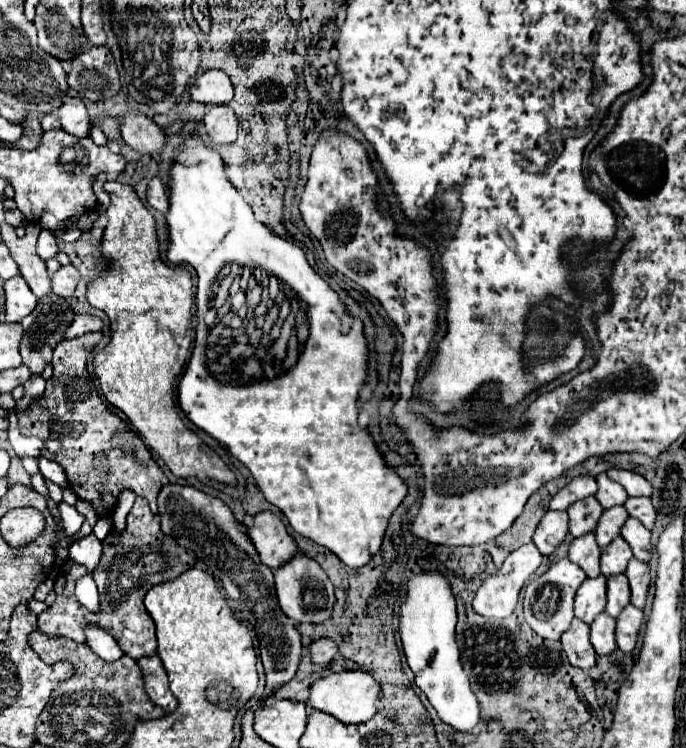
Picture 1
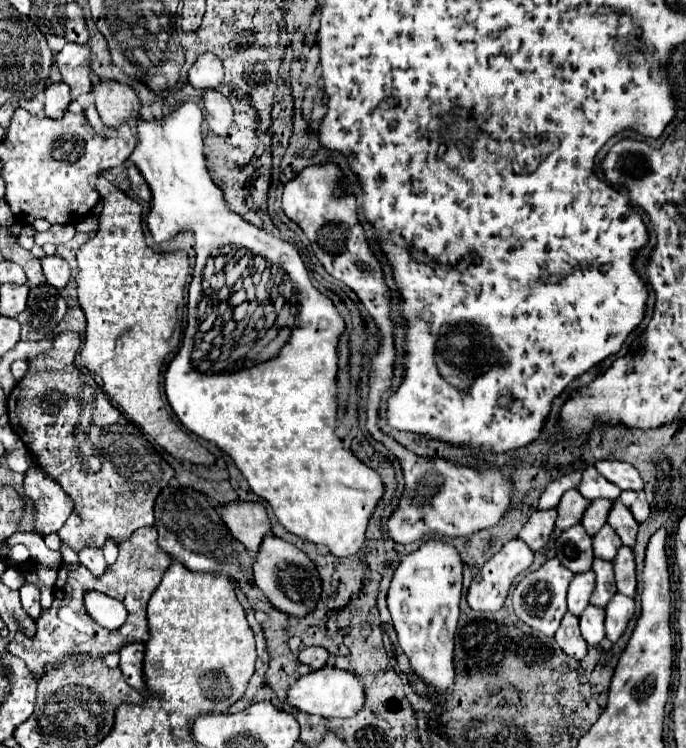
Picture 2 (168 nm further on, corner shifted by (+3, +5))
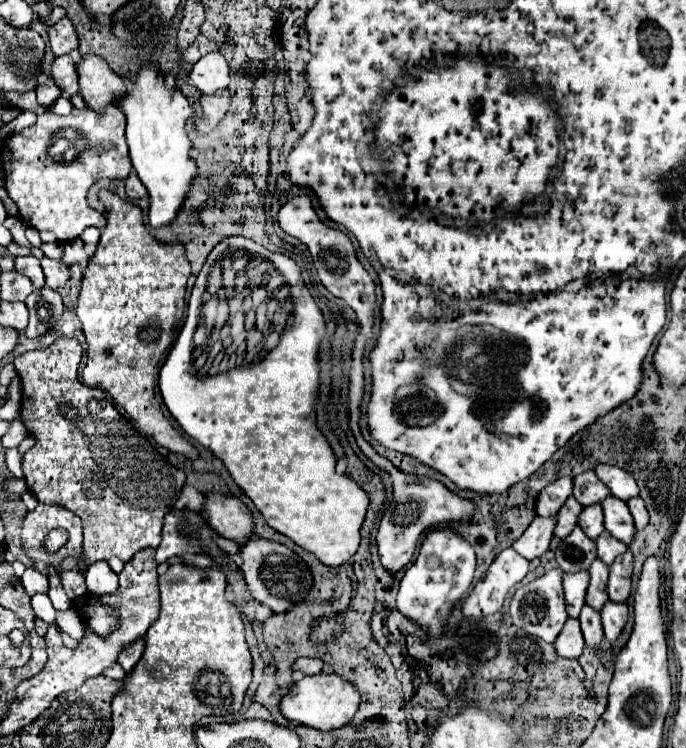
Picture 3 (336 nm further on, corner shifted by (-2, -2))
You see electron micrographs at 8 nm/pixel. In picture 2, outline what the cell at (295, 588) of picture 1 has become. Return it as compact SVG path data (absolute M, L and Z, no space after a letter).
M267 535L263 539L253 559L253 581L275 609L293 617L305 617L307 613L311 613L321 595L321 579L313 561L303 555L295 545L273 535Z

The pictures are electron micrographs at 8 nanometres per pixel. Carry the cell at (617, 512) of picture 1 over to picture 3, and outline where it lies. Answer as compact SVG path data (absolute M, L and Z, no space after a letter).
M600 504L586 506L578 518L578 526L586 532L588 538L596 540L596 536L600 536L604 532L604 512L602 512Z

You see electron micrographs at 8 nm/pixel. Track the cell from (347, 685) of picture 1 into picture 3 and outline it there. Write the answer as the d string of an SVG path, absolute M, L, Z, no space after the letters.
M338 674L304 676L300 682L296 682L290 688L290 692L280 702L280 710L284 718L318 730L334 730L348 724L358 712L358 706L360 706L360 694L350 682L342 680Z

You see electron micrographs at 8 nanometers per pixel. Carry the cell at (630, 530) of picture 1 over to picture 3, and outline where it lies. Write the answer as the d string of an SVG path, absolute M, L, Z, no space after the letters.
M608 496L602 502L604 508L604 526L606 530L618 538L620 542L624 542L626 546L632 542L634 534L636 534L636 526L632 524L632 516L628 512L628 506L624 500L618 500L614 496Z

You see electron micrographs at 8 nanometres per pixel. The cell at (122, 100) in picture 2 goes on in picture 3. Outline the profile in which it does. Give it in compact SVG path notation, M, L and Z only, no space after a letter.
M84 56L76 66L80 78L80 94L88 108L94 112L104 112L108 104L118 104L120 96L128 92L126 82L110 70L104 58Z

